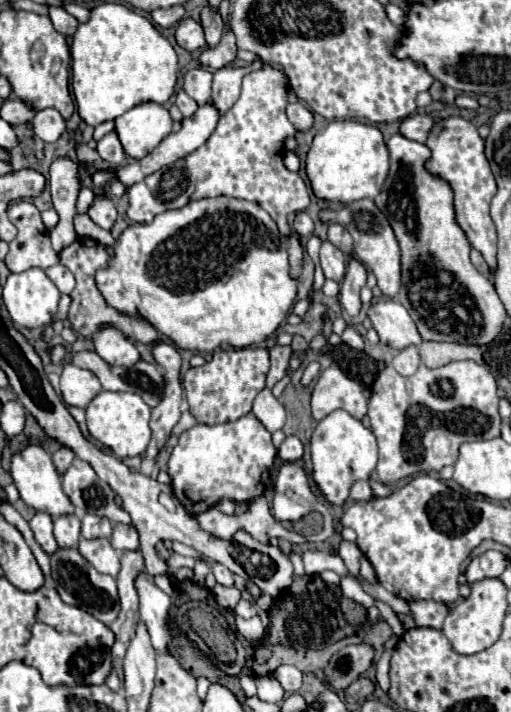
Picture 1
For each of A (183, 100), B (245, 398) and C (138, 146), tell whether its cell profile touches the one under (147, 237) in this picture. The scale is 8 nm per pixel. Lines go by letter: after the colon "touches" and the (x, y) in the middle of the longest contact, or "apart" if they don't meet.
A: apart
B: touches (243, 347)
C: apart

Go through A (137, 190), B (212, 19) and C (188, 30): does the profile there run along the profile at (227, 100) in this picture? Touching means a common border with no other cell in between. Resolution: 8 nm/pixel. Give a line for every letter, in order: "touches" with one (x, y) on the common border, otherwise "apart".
A: touches (240, 88)
B: apart
C: apart

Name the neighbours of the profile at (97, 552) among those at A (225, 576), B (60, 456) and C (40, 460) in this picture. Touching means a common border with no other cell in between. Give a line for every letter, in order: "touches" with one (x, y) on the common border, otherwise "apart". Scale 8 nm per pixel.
A: apart
B: apart
C: apart

